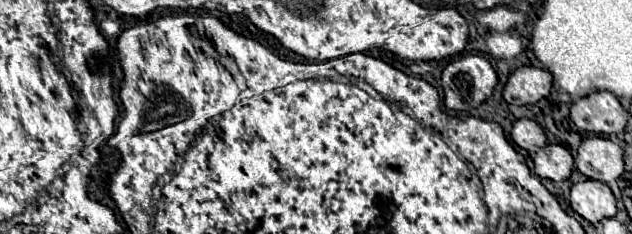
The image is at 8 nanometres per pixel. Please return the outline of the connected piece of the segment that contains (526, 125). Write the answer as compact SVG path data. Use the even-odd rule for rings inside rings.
M528 118L516 120L510 136L512 136L512 140L514 140L520 148L524 148L524 150L528 150L528 152L536 152L538 148L546 146L546 142L548 142L548 138L546 138L542 126L540 126L538 122L534 122L534 120L528 120Z

